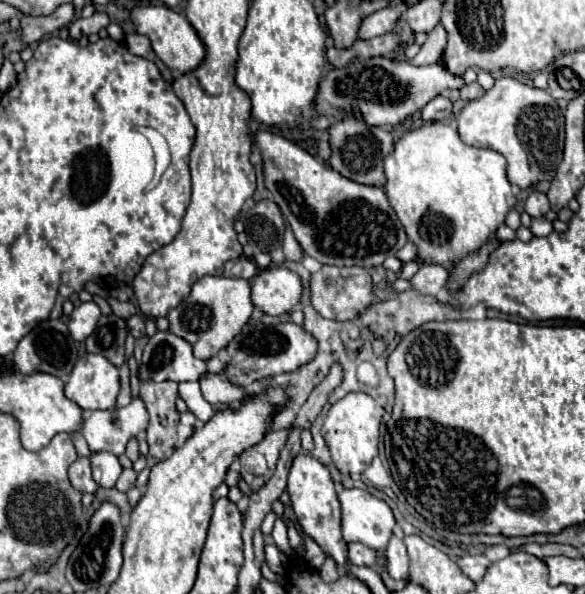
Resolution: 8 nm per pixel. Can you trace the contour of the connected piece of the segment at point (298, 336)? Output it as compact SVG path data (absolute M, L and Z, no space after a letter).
M290 322L276 324L276 326L264 326L264 324L248 324L230 344L228 344L230 364L226 370L226 376L240 386L250 386L256 380L262 380L266 376L274 374L286 374L294 372L296 368L308 364L314 360L318 352L318 342L312 334L308 334L302 326Z

